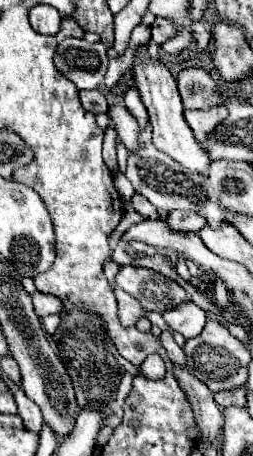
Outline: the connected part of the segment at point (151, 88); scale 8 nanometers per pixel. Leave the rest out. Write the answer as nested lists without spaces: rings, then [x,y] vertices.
[[[137,48],[135,62],[133,62],[133,80],[141,92],[145,108],[149,112],[149,122],[153,128],[153,144],[157,146],[157,150],[169,154],[175,162],[179,162],[181,166],[185,166],[191,172],[199,172],[205,178],[205,174],[209,174],[211,160],[205,154],[205,150],[199,146],[199,142],[193,136],[193,130],[189,130],[189,124],[183,118],[181,96],[177,92],[177,82],[171,76],[169,68],[161,62],[151,62],[147,50]]]

